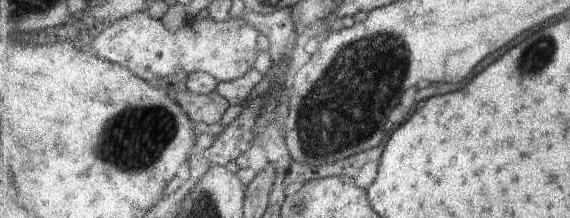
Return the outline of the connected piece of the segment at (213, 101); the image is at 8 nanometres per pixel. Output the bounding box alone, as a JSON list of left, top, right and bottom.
[169,88,230,125]

